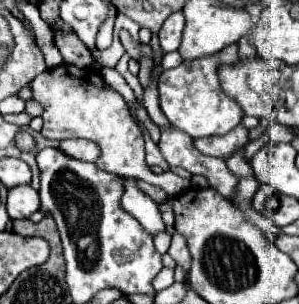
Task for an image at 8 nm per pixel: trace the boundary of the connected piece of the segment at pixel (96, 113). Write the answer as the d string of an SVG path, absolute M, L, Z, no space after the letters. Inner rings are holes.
M63 64L39 74L31 82L31 92L31 98L43 106L41 134L45 138L93 140L101 150L95 166L99 166L103 172L145 180L149 184L162 187L169 196L179 195L191 187L190 180L181 178L171 171L155 174L149 170L149 166L145 164L145 148L139 126L133 122L123 96L117 90L107 88L97 70L79 70L77 66Z

